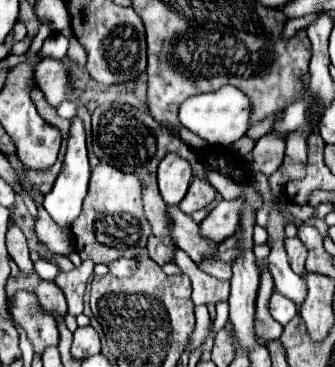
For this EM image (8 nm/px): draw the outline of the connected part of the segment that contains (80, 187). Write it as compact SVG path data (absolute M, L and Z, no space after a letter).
M79 117L71 119L71 127L69 127L69 139L67 139L67 153L63 159L63 169L59 173L51 193L45 195L43 207L45 211L51 215L51 219L59 225L59 227L71 227L71 223L77 219L77 215L81 213L81 203L87 195L87 185L89 185L91 175L91 167L87 161L87 147L85 147L85 129L83 129L83 121Z

